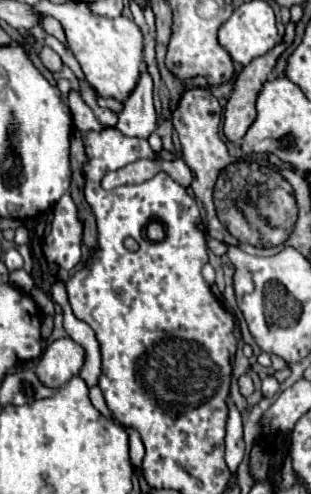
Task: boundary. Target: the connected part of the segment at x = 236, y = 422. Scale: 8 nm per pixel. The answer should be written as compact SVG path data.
M228 400L230 408L230 418L228 418L228 428L226 428L226 464L230 472L234 474L238 464L244 458L244 440L242 440L242 416L236 410L234 402Z

